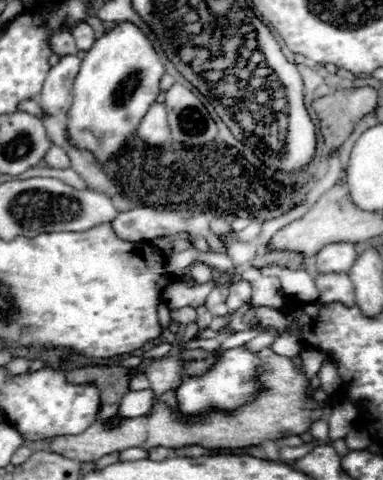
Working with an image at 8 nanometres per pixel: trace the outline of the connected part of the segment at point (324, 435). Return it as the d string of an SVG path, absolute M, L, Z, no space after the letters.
M316 420L316 422L312 422L310 434L312 434L314 438L318 438L320 442L326 442L326 440L328 440L328 422L326 422L326 420Z

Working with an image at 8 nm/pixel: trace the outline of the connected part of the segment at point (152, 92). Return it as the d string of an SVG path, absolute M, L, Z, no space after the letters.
M120 22L86 52L80 72L74 80L74 102L66 112L70 140L90 150L98 160L108 160L120 150L124 140L136 132L144 112L160 94L160 78L166 68L156 54L150 38L132 22Z

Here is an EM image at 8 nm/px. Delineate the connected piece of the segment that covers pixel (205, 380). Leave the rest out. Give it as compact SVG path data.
M232 348L224 350L218 358L218 362L212 366L212 372L206 372L200 378L188 378L178 388L178 404L180 412L186 416L194 416L204 412L204 408L238 408L240 404L252 400L256 396L256 382L254 382L254 370L256 370L256 354L244 350L244 348Z

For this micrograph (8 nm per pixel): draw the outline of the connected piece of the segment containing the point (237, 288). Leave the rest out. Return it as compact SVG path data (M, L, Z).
M240 280L240 282L230 284L230 296L228 296L230 312L234 312L242 304L246 304L250 300L250 294L252 294L252 284L248 280Z

